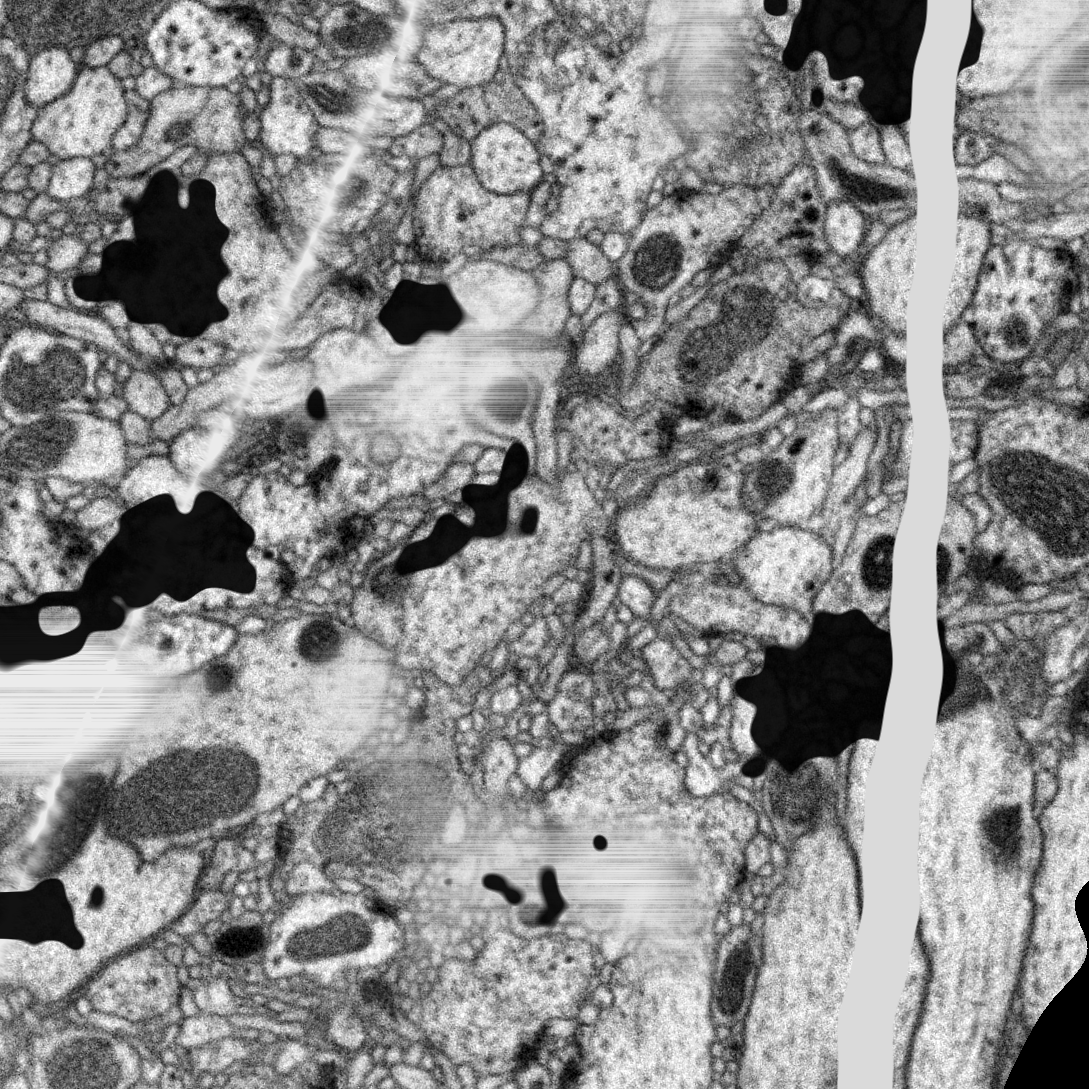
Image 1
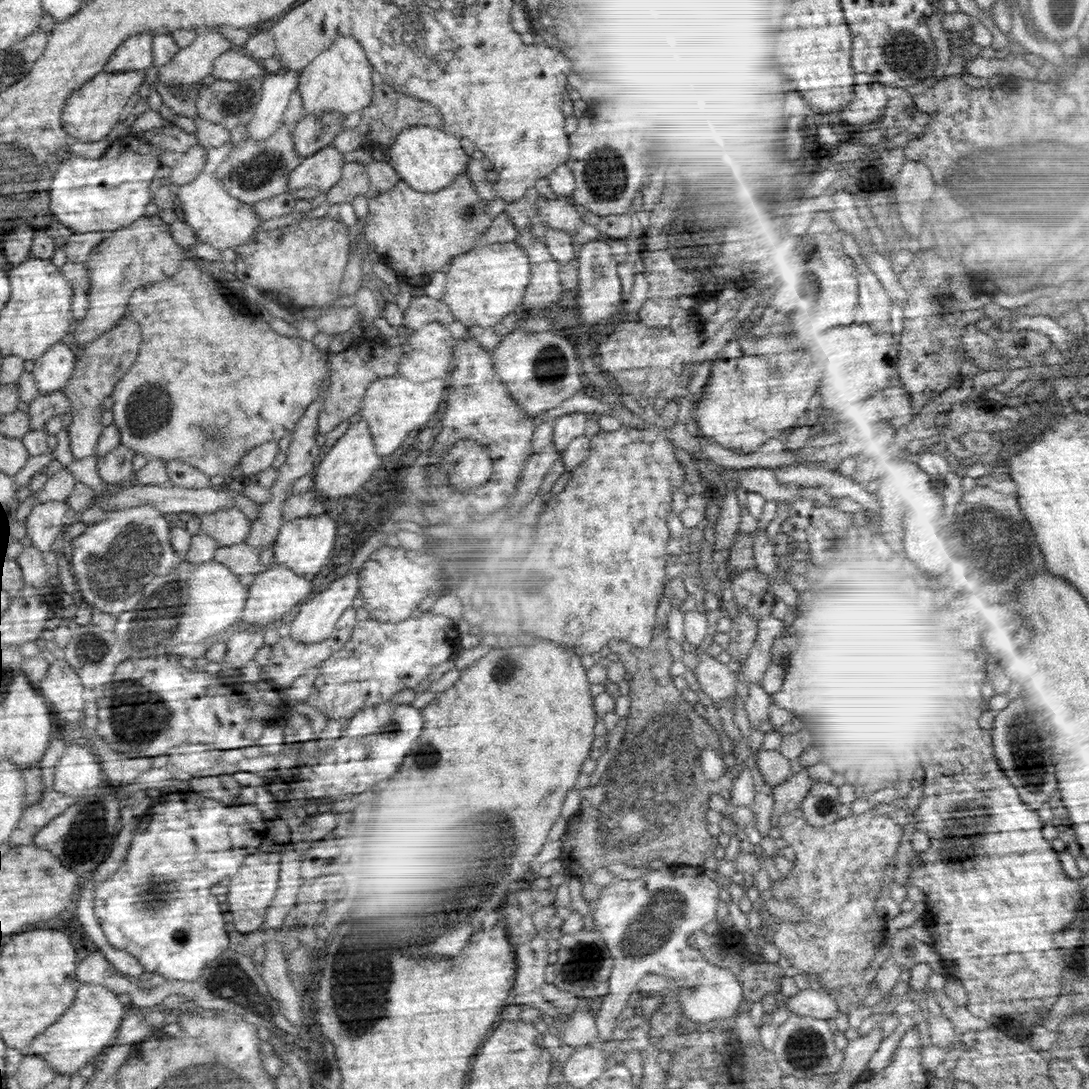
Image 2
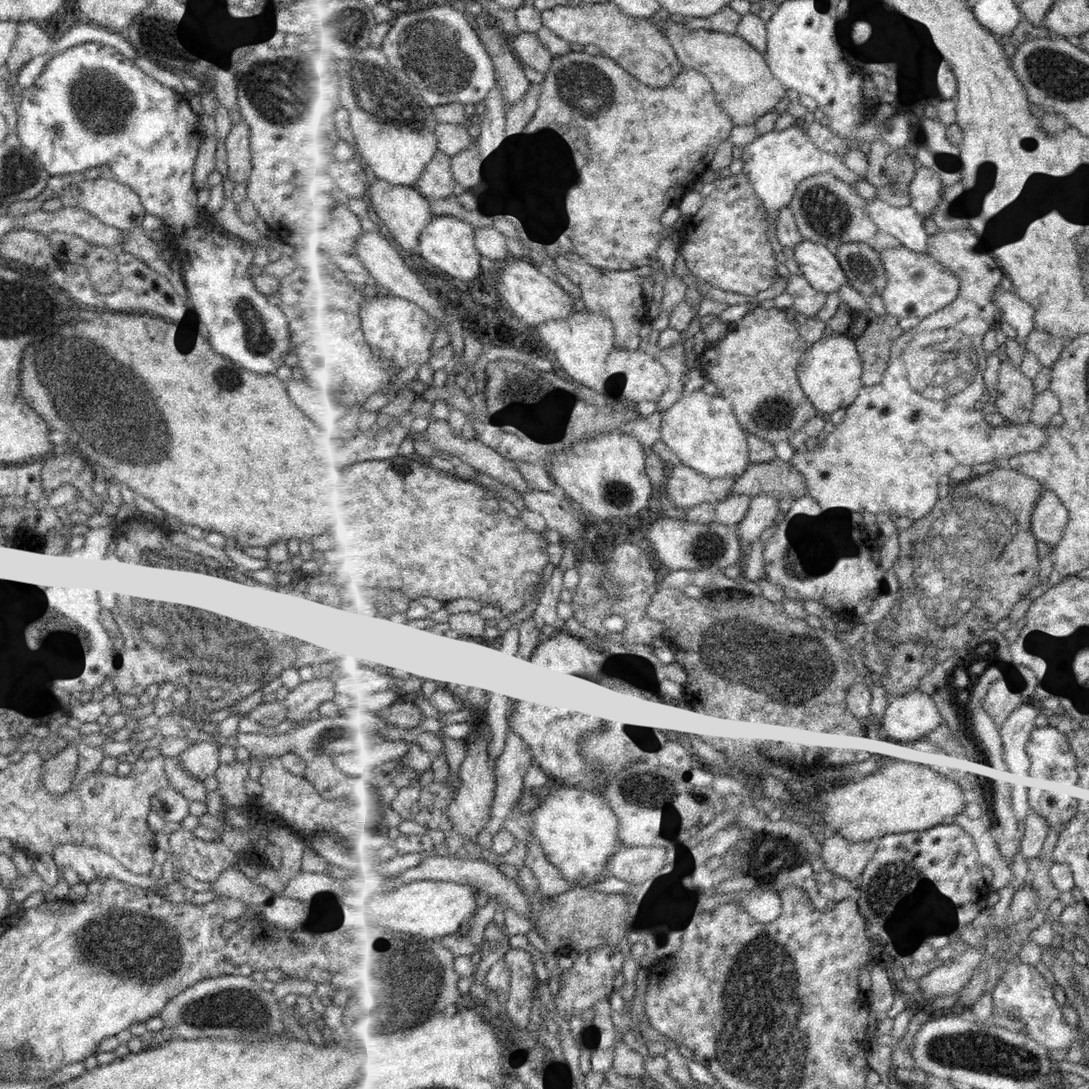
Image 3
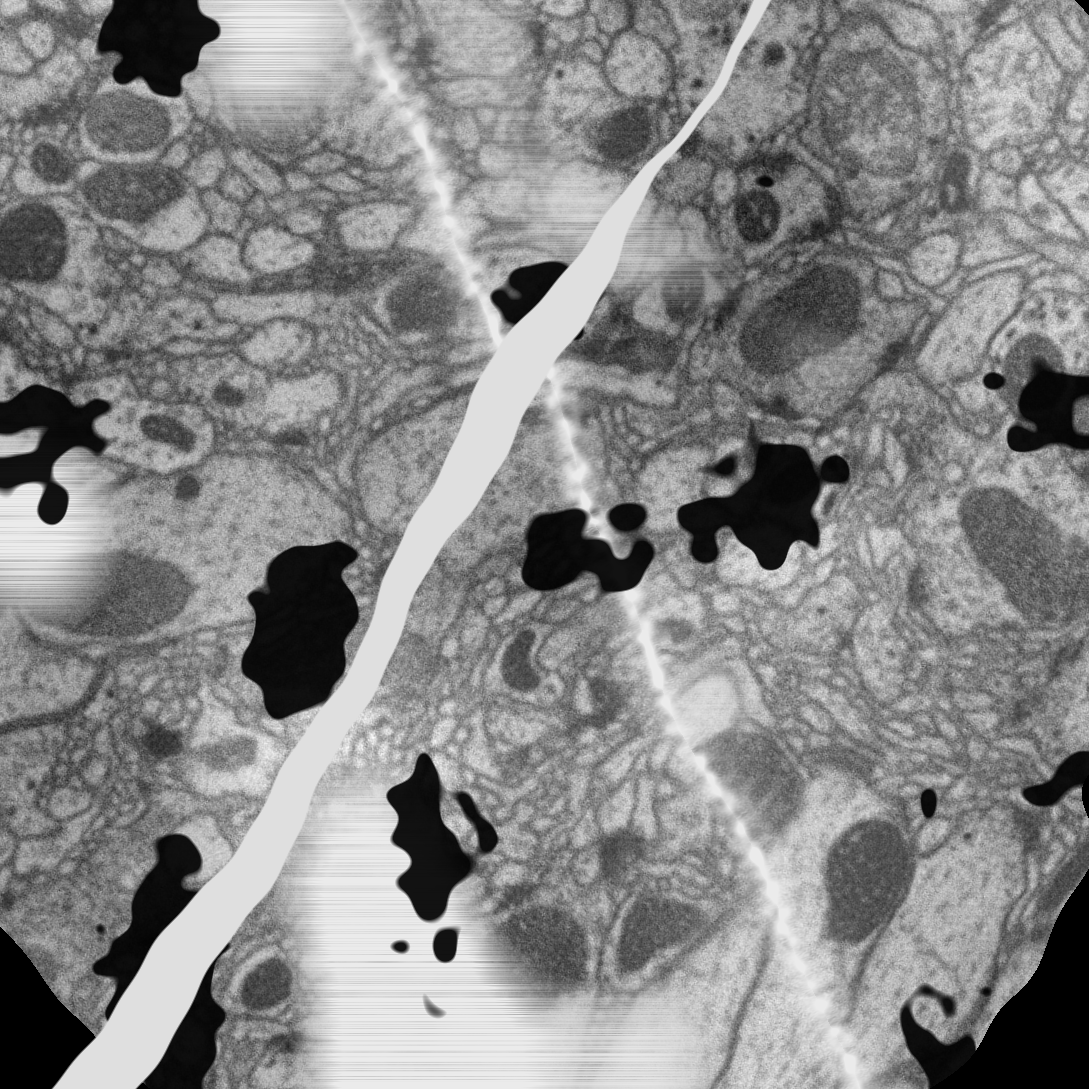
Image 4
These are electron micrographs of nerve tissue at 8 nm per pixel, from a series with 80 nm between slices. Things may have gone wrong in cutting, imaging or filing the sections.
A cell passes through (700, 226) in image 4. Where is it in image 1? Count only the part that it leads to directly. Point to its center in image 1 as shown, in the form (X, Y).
(585, 260)

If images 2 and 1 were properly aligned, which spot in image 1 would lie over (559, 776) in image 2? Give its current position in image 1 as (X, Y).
(315, 761)

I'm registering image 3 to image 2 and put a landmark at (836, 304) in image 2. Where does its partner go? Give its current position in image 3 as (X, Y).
(646, 823)

